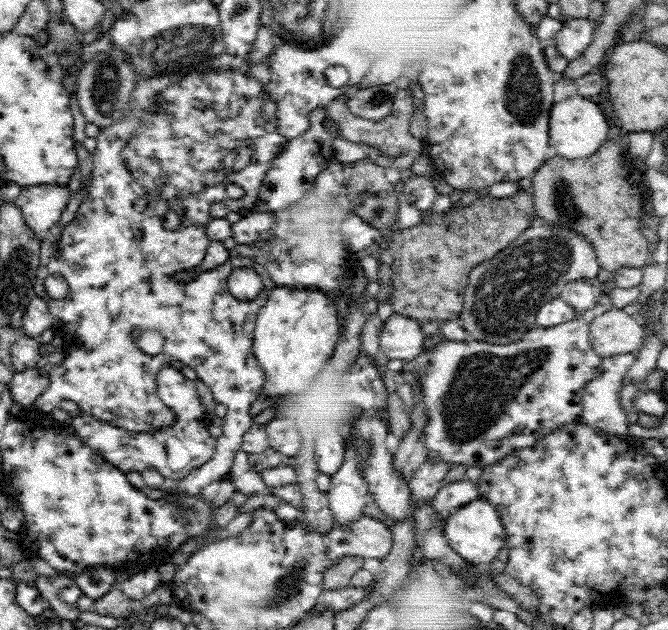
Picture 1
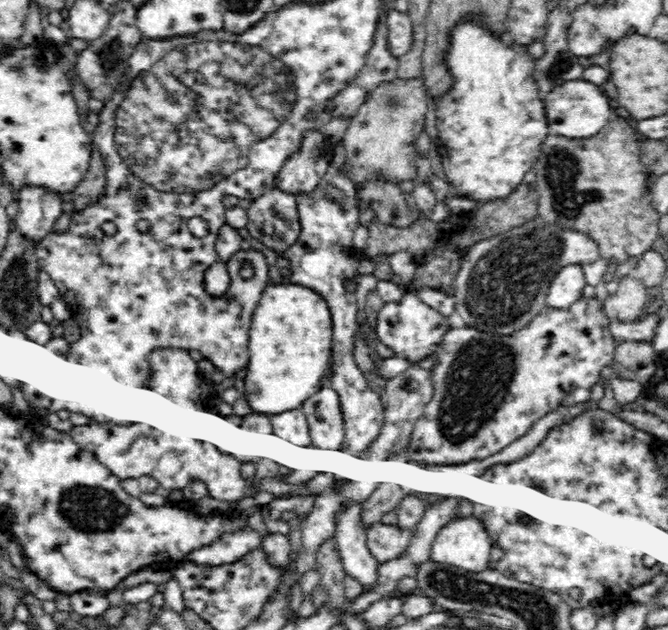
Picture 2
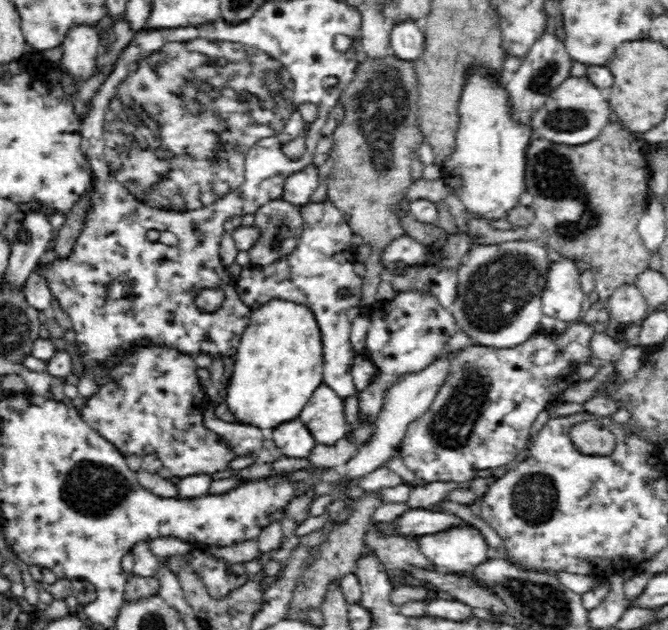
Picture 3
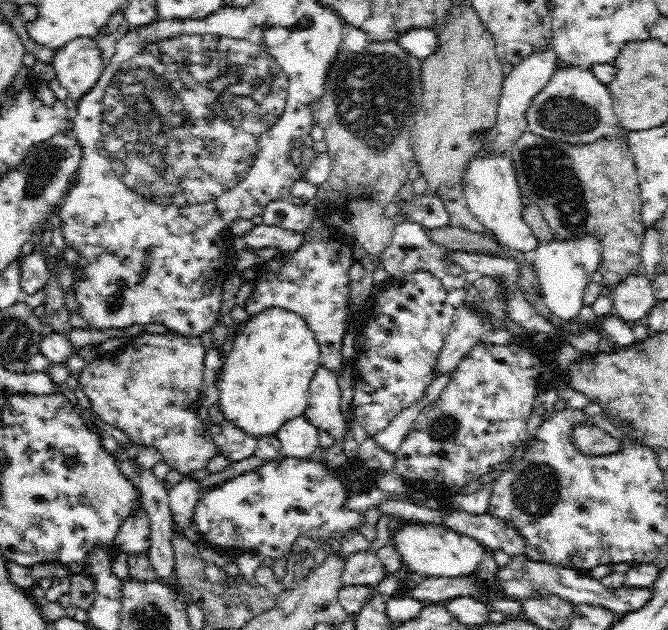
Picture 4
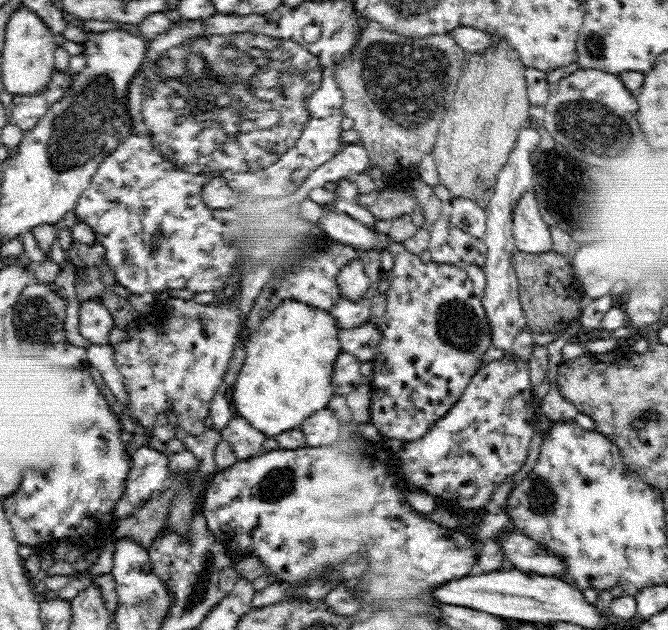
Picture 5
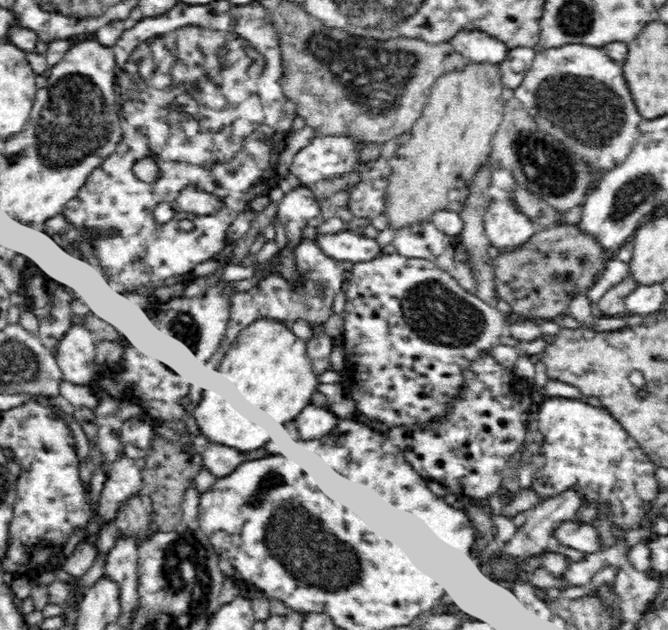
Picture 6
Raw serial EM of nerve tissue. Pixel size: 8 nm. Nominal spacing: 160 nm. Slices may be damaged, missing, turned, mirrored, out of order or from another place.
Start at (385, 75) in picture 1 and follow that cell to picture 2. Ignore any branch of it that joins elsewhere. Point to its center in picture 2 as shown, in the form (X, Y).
(400, 28)

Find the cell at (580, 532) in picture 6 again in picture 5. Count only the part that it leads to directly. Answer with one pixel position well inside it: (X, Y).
(526, 555)

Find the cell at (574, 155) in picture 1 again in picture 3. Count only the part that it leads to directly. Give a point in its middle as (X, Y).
(575, 114)

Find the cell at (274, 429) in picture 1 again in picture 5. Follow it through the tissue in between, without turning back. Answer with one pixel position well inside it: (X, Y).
(322, 430)

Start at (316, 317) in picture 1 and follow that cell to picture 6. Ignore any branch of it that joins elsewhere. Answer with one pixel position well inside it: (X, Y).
(265, 379)

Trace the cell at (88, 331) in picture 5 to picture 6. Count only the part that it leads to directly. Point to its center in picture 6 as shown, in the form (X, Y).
(77, 355)

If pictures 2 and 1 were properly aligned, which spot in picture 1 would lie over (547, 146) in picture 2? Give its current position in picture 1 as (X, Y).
(543, 157)

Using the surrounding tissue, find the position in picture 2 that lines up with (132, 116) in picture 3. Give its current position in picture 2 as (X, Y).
(135, 106)

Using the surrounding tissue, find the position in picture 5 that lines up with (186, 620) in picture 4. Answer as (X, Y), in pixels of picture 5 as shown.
(181, 607)

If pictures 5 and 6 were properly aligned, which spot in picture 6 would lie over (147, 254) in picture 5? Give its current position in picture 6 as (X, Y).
(132, 267)

